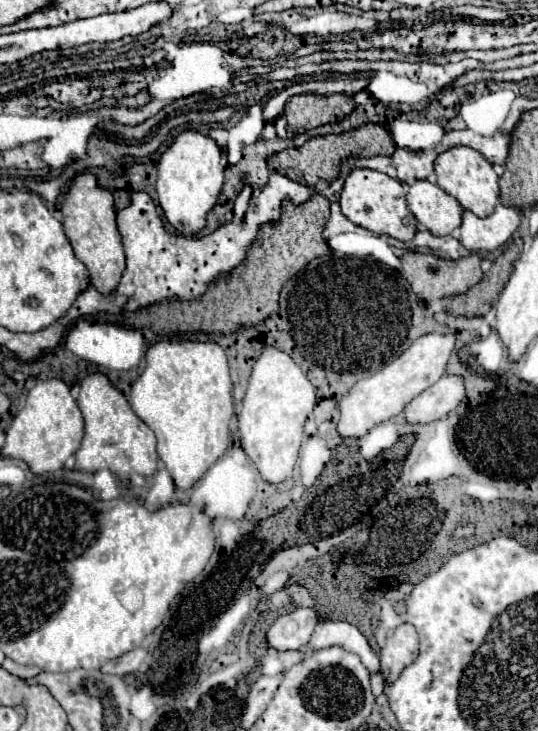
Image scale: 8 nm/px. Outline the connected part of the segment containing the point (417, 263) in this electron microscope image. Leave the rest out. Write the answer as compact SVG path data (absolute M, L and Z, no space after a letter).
M408 251L402 255L404 277L410 281L414 293L420 299L424 299L426 303L440 299L440 297L468 291L472 285L476 285L482 279L480 263L482 263L482 257L478 253L472 253L468 257L460 257L460 259L442 259L442 257L436 257L430 253L418 253L418 251Z

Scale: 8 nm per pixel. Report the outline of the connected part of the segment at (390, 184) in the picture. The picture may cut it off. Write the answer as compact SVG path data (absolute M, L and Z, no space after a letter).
M356 167L348 173L348 177L344 181L340 205L342 205L342 213L356 225L370 229L378 235L390 235L390 237L396 237L396 239L408 243L412 239L414 231L418 229L418 223L416 223L416 217L408 211L404 195L406 195L404 185L400 181L388 177L386 173L374 171L374 169Z

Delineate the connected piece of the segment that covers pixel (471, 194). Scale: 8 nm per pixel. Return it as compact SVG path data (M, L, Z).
M456 145L456 147L450 147L444 153L440 153L434 161L434 171L438 177L438 187L442 187L446 193L454 195L464 209L476 213L478 217L486 217L500 203L498 175L494 173L492 165L482 157L482 153L468 145Z

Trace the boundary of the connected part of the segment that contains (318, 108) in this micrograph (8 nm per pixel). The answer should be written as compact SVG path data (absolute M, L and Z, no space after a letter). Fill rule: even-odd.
M346 93L294 95L284 109L284 117L288 123L288 137L304 133L324 123L340 121L348 113L352 113L352 109L356 109L354 95Z

